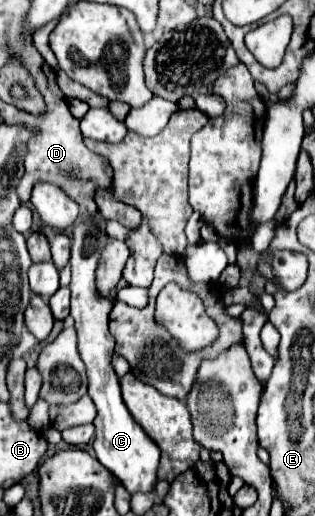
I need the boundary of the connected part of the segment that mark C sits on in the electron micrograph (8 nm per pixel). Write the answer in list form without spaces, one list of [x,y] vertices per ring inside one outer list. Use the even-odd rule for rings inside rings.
[[[77,224],[73,228],[73,244],[71,244],[71,260],[69,260],[69,266],[71,266],[71,318],[75,320],[75,330],[77,330],[77,348],[79,348],[79,356],[81,360],[85,362],[87,366],[87,378],[89,378],[89,396],[91,400],[95,402],[97,406],[97,418],[95,418],[95,442],[93,442],[93,448],[95,448],[95,454],[97,454],[97,460],[109,468],[119,480],[121,484],[127,488],[129,494],[135,494],[135,492],[149,492],[153,490],[155,486],[155,480],[157,480],[157,466],[159,466],[159,446],[155,446],[155,442],[143,432],[143,428],[133,420],[131,412],[127,410],[123,398],[121,398],[121,388],[119,388],[119,378],[111,366],[111,356],[113,356],[113,346],[115,346],[115,340],[113,336],[109,334],[109,312],[113,308],[113,300],[111,298],[105,298],[97,292],[95,288],[95,268],[97,268],[97,260],[103,252],[103,246],[107,244],[107,234],[105,230],[89,230],[85,224]]]

